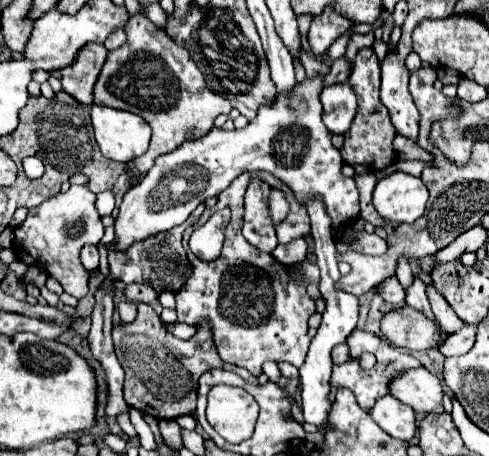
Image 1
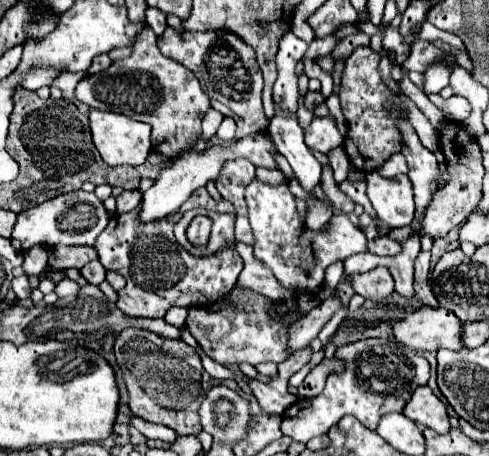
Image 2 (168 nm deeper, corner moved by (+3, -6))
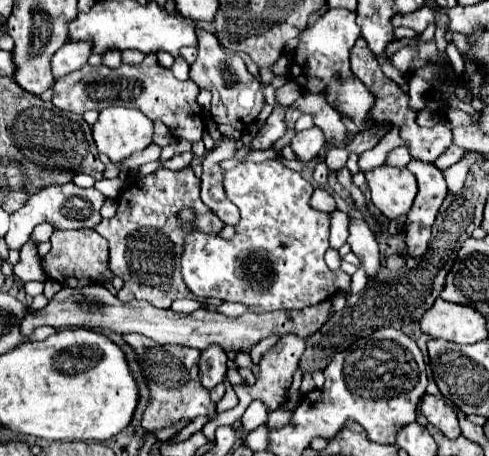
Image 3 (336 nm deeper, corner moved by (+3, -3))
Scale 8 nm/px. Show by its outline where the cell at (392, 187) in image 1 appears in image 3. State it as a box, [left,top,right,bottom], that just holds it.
[365,165,417,219]

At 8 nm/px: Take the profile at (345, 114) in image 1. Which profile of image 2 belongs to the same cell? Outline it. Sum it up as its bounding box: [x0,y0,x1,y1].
[303,118,343,154]

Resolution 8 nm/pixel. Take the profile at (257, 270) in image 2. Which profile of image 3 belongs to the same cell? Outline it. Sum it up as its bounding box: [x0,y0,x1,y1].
[171,299,217,313]

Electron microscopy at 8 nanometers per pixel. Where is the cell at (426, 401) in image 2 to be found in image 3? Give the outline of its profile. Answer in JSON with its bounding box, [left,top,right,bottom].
[419,395,461,439]

